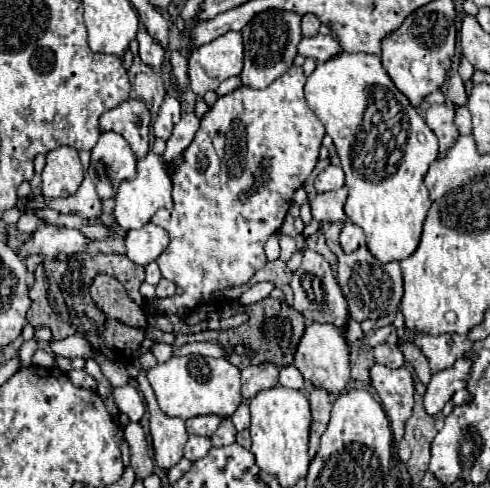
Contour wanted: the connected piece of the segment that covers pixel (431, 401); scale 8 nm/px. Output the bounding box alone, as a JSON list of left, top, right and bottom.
[423,359,471,415]

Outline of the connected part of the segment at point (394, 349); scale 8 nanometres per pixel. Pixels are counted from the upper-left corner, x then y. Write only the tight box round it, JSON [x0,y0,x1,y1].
[375,345,405,367]

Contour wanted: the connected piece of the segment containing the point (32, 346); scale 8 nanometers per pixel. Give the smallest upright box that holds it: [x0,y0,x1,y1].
[19,339,39,367]

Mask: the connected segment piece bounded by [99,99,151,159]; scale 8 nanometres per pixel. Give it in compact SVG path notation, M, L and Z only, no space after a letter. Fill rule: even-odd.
M129 99L119 107L103 113L99 129L119 133L123 139L127 139L133 153L141 159L149 151L149 123L151 117L147 107L143 107L139 99Z

